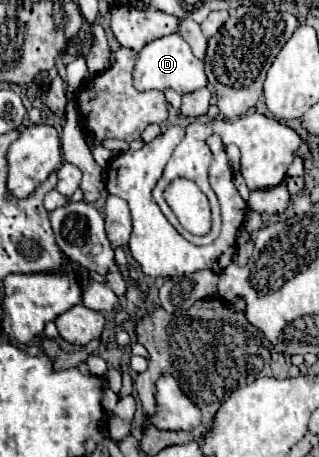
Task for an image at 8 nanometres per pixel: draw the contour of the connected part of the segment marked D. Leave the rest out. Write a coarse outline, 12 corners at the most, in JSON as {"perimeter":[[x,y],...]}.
{"perimeter":[[179,34],[137,56],[139,92],[189,94],[207,86],[203,64]]}

